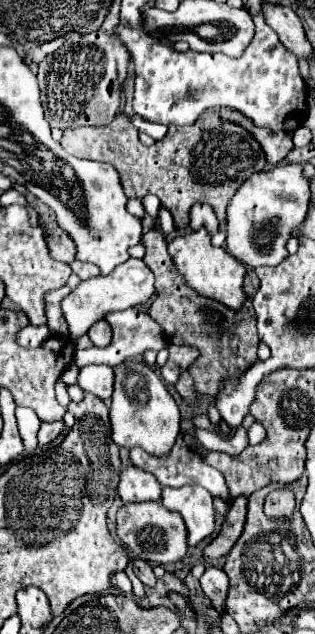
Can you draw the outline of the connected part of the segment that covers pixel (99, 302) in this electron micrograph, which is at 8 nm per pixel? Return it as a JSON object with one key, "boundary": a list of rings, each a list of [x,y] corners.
{"boundary":[[[127,259],[111,275],[105,275],[105,277],[99,275],[99,277],[81,281],[77,285],[77,289],[73,289],[73,293],[69,297],[65,297],[61,303],[63,315],[69,323],[71,337],[85,335],[93,323],[97,323],[99,319],[105,317],[105,313],[137,307],[137,305],[145,303],[153,293],[155,293],[155,277],[141,259]]]}

